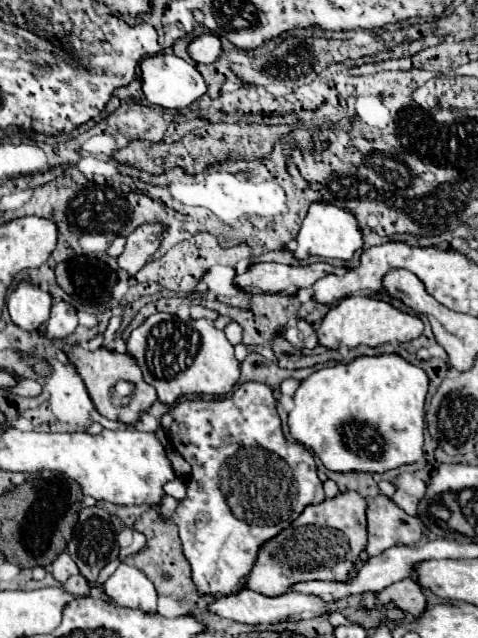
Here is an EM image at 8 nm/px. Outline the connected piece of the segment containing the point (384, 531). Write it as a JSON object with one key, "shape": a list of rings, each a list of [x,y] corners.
{"shape":[[[379,494],[367,503],[367,553],[381,554],[383,550],[405,544],[413,546],[423,538],[423,524],[419,518],[405,514],[387,496]]]}

